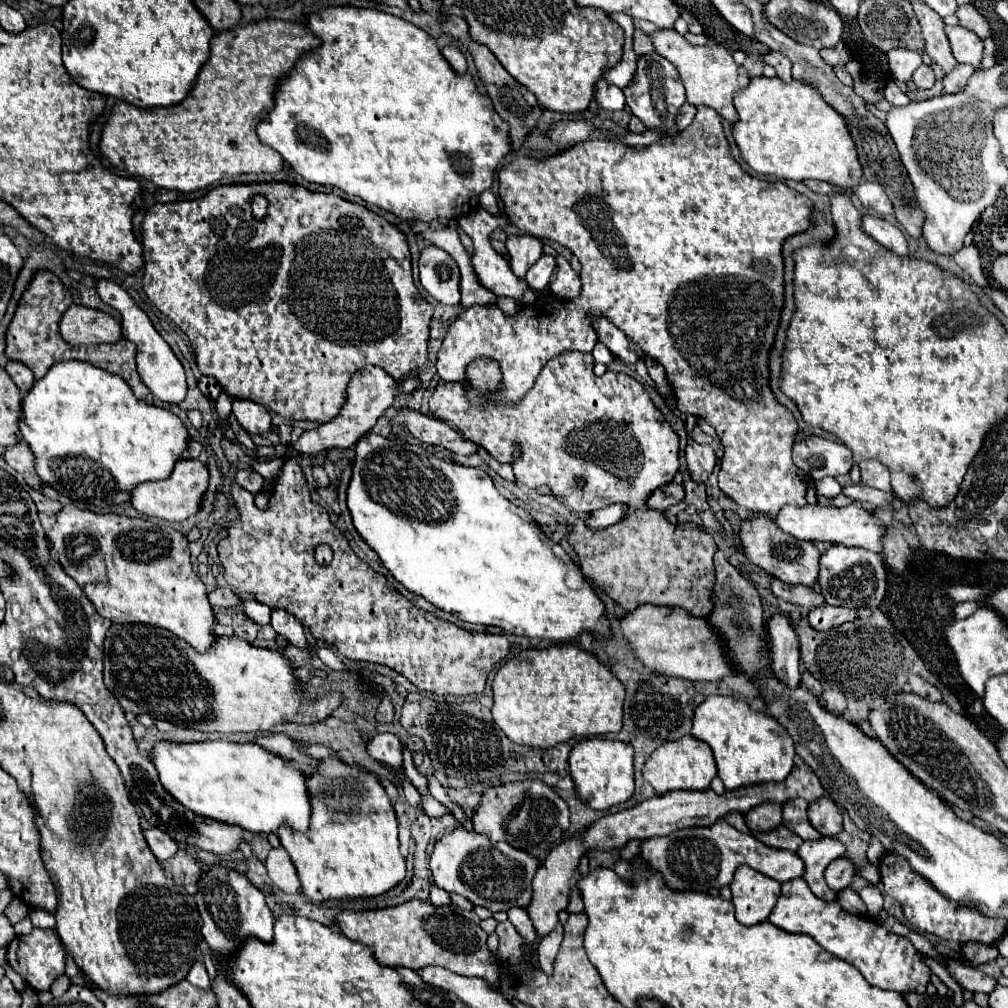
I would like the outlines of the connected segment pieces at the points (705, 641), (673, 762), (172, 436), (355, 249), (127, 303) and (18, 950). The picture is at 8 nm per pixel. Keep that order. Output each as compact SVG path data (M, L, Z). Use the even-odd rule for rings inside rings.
M655 604L637 606L621 618L621 634L631 646L635 658L645 666L669 678L691 682L717 682L733 672L717 634L703 618L687 614L683 608L665 608Z
M693 736L667 742L659 750L655 750L655 754L651 754L643 768L643 778L655 788L657 794L665 794L671 790L707 790L715 776L717 766L711 748Z
M71 360L71 362L55 362L49 372L39 378L33 388L23 396L21 402L21 422L19 422L19 434L21 438L29 444L33 456L35 456L35 472L37 476L51 488L61 490L61 494L65 494L67 498L71 498L73 502L79 504L91 504L97 508L105 508L105 506L113 506L113 504L121 504L121 502L129 502L131 490L147 480L163 480L171 474L173 464L181 458L181 452L187 448L187 430L183 426L183 422L169 410L151 406L143 400L137 400L131 392L131 388L127 386L127 382L123 382L123 378L119 378L117 374L109 374L105 370L99 370L97 366L91 366L89 362L79 362L79 360Z
M273 182L269 186L267 184L227 184L227 186L217 186L215 190L207 192L199 200L151 206L145 212L145 218L139 228L141 240L143 240L143 258L145 258L143 290L147 298L187 334L195 350L197 366L201 374L213 376L227 394L231 394L233 398L253 400L261 404L263 408L275 410L279 416L289 418L289 420L329 422L339 414L345 402L345 386L355 370L363 368L365 364L375 364L379 368L385 368L385 372L391 378L401 380L405 374L425 364L433 306L425 302L425 298L419 294L417 286L413 284L411 254L409 254L405 236L385 218L367 210L361 204L343 200L335 194L311 192L303 186L293 186L287 182ZM255 194L269 196L269 210L263 220L255 220L251 214L251 200Z
M99 280L97 282L97 292L101 296L103 302L107 302L109 306L113 306L115 310L121 312L123 316L123 336L131 342L137 344L137 370L141 380L147 384L147 388L163 402L169 404L181 404L187 396L187 378L185 378L185 370L181 366L181 362L177 360L177 356L173 354L173 350L169 348L169 344L157 334L157 330L153 328L149 316L133 302L133 298L113 280Z
M35 928L31 934L27 936L15 936L11 940L11 944L7 946L7 962L9 966L21 974L23 982L29 986L29 988L35 988L37 994L41 992L49 992L51 984L61 976L65 974L65 958L67 958L67 952L65 952L65 946L63 942L57 938L57 932L55 930L45 930L45 928Z

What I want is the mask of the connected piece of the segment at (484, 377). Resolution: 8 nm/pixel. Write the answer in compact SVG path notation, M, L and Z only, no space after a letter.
M477 358L468 367L467 379L472 388L481 392L495 390L501 381L498 362L490 358Z

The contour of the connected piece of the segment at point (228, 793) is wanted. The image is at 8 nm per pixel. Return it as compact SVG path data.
M209 740L209 742L157 742L149 752L151 764L157 768L161 786L187 810L239 824L249 832L275 832L281 822L287 822L295 830L305 830L309 822L309 802L307 802L307 790L305 790L305 774L287 766L287 762L267 750L263 750L257 744L237 744L227 740Z

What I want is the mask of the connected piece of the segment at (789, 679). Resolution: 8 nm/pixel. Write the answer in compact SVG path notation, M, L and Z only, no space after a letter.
M777 612L769 616L767 628L773 642L773 670L777 672L777 676L781 676L783 682L787 682L787 686L799 686L799 642L793 624L785 614Z

